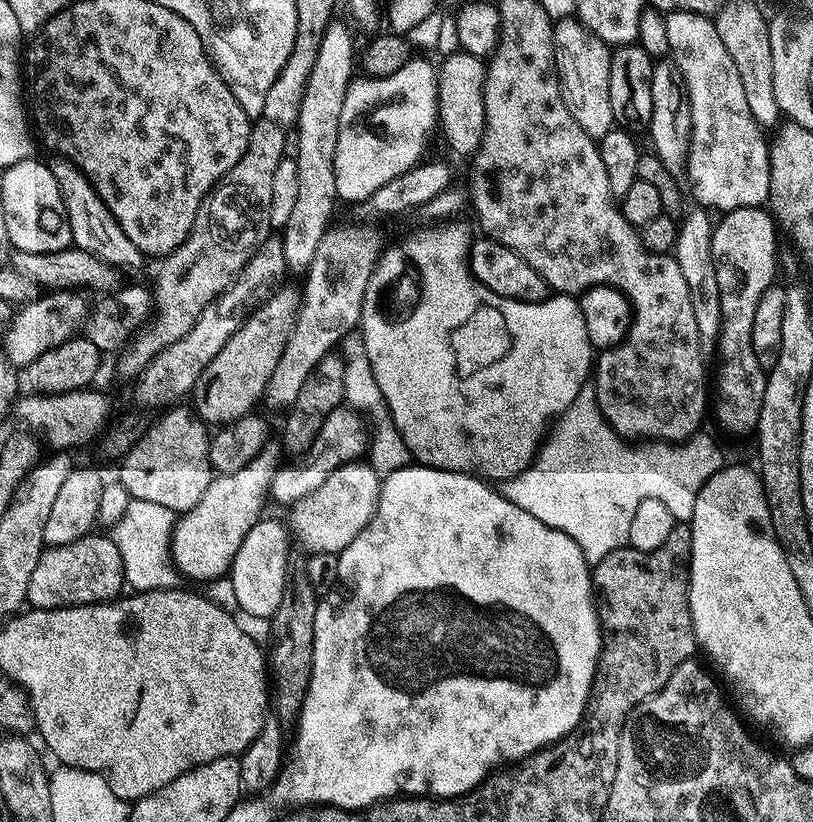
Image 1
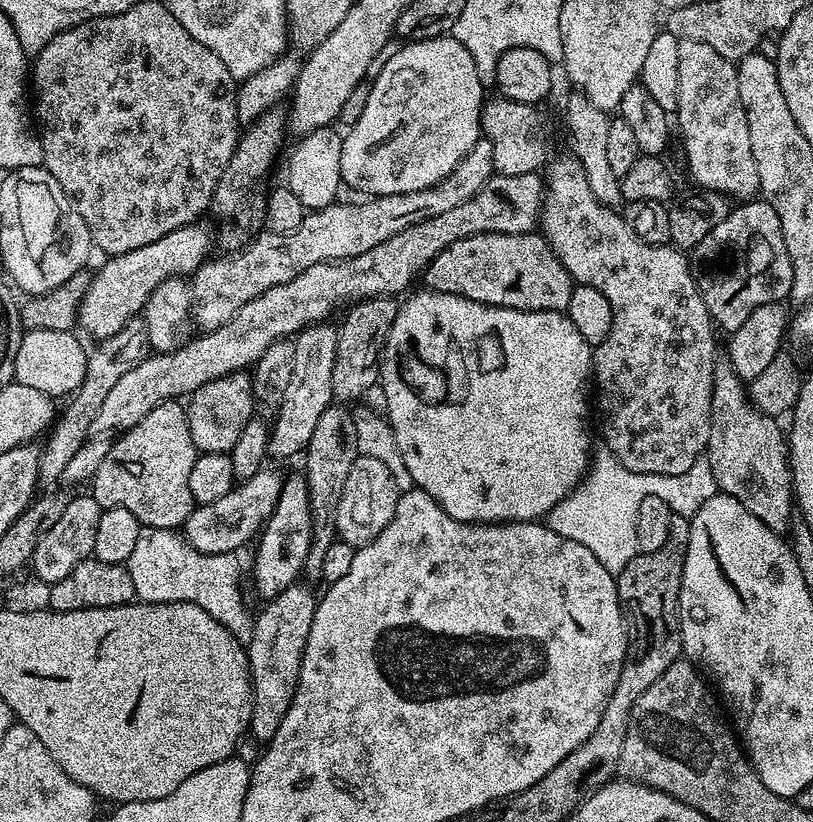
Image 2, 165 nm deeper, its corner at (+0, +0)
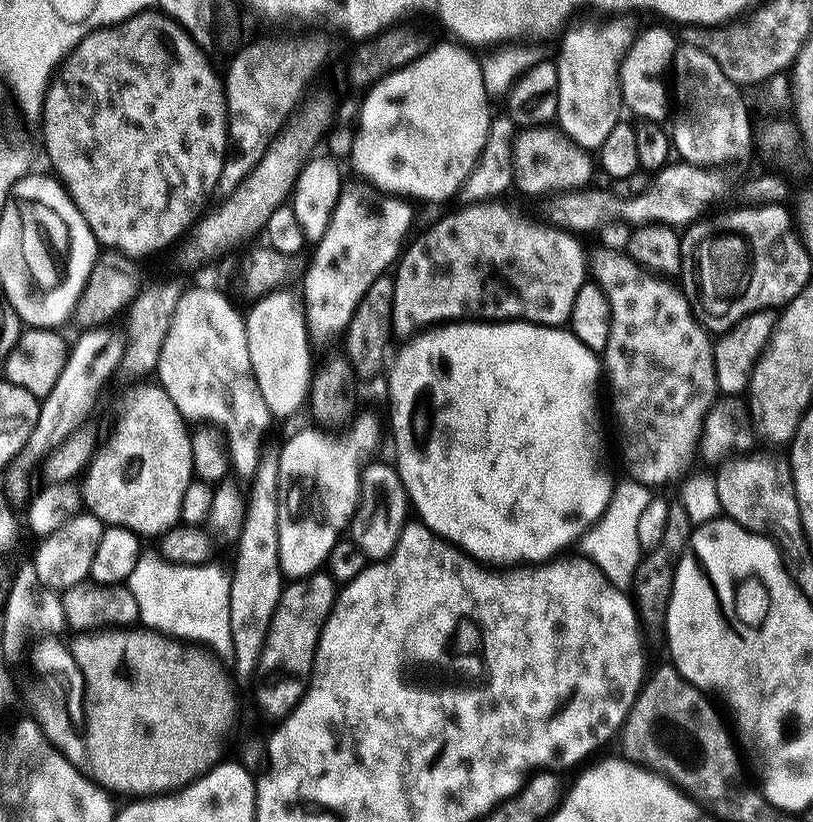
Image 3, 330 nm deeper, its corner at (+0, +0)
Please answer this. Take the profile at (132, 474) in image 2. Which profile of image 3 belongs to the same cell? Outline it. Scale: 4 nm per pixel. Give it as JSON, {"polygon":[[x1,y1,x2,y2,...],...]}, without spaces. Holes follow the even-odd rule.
{"polygon":[[136,382,124,392,124,405,112,437,95,449,79,485,83,507,106,526,125,528,141,538,159,537,180,520,182,494,194,479,189,425,159,383]]}

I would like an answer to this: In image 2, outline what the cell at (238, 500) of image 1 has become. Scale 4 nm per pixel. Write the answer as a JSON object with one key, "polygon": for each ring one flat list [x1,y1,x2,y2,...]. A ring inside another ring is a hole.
{"polygon":[[319,322,309,327,305,327,302,332,295,337,294,346,294,368,290,373,290,384,286,389,286,394,282,397,279,408,275,409,276,425,273,423,268,437,268,456,296,456,299,457,305,451,314,434,314,426,318,426,318,418,327,410,329,404,333,403,331,371,334,370,335,350,338,346,339,334,331,323]]}

